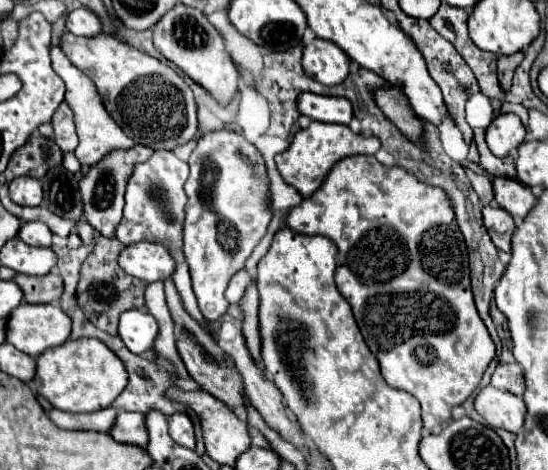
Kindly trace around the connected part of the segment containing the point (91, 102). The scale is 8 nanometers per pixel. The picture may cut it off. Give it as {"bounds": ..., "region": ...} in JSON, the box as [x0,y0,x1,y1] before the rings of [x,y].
{"bounds":[50,47,136,165],"region":[[[50,47],[50,57],[52,57],[54,71],[66,83],[66,101],[70,103],[74,117],[76,117],[76,133],[78,133],[78,139],[80,139],[80,143],[74,151],[76,159],[82,165],[96,165],[102,157],[106,157],[114,149],[132,149],[136,143],[120,129],[120,125],[116,125],[116,121],[112,121],[112,117],[108,115],[108,111],[102,105],[102,99],[96,91],[96,85],[78,67],[74,67],[66,59],[66,55],[60,51],[60,47]]]}

